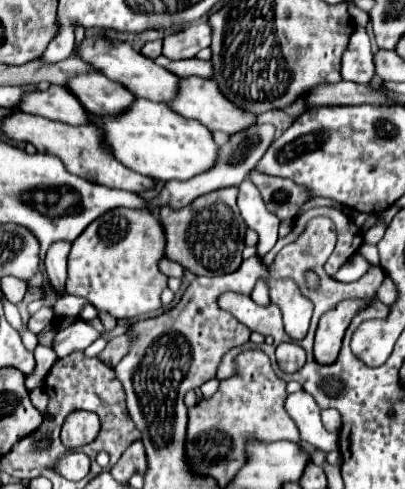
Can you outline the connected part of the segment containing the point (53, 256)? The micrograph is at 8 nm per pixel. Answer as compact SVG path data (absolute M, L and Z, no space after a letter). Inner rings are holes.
M57 241L45 257L45 267L47 267L47 275L51 285L59 291L59 295L67 295L65 293L65 281L67 281L67 253L71 249L71 243L61 243Z

